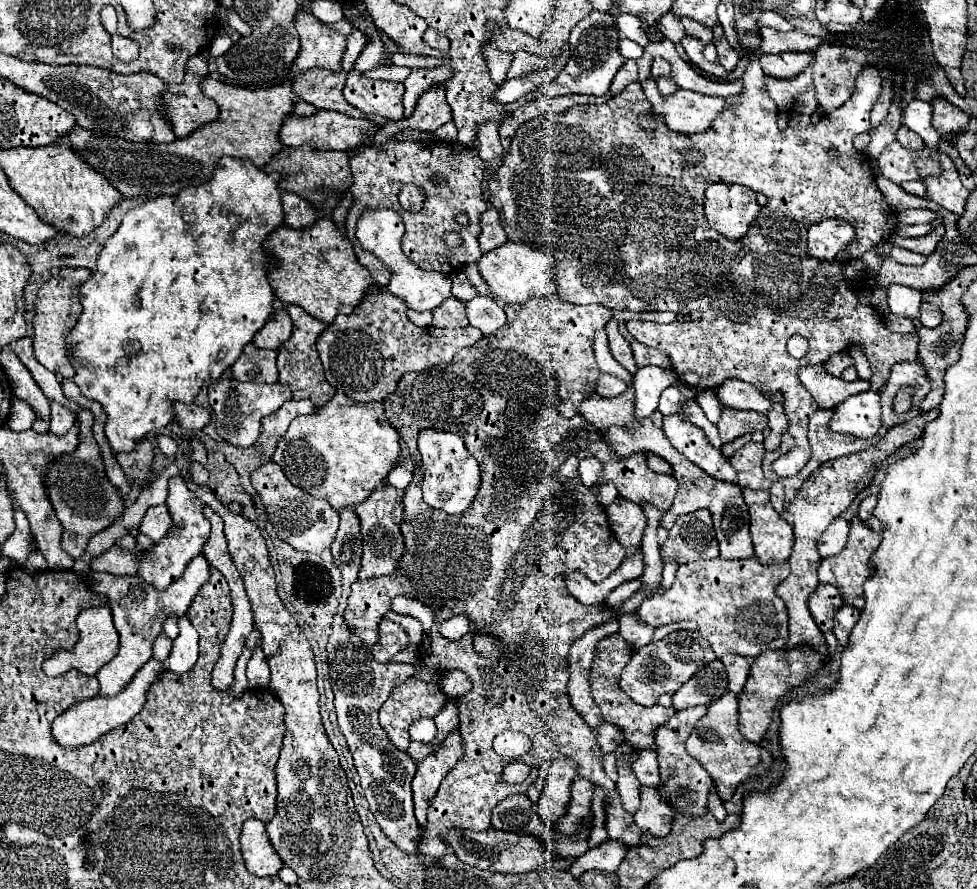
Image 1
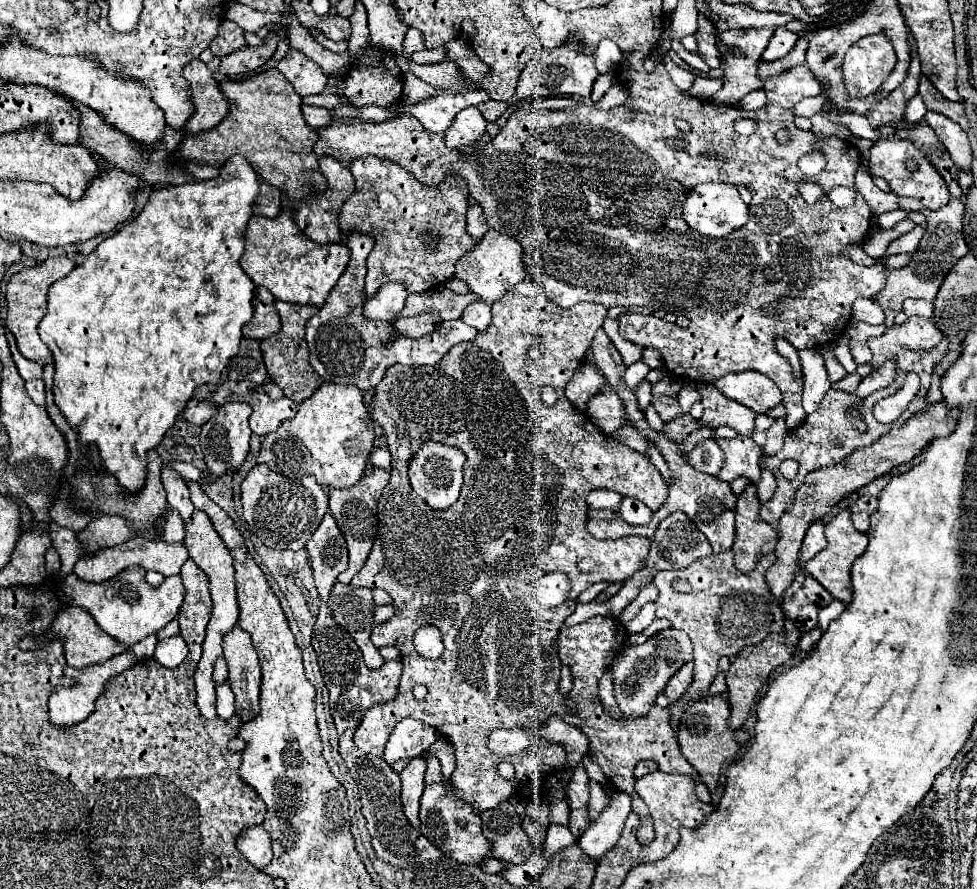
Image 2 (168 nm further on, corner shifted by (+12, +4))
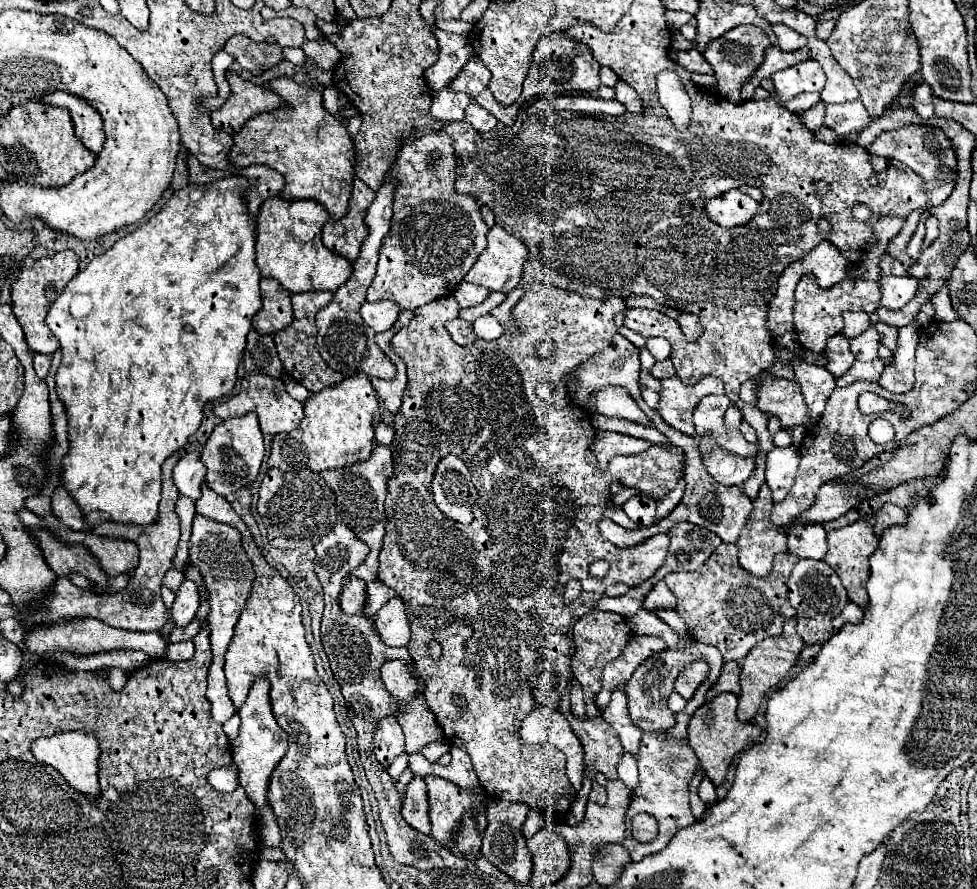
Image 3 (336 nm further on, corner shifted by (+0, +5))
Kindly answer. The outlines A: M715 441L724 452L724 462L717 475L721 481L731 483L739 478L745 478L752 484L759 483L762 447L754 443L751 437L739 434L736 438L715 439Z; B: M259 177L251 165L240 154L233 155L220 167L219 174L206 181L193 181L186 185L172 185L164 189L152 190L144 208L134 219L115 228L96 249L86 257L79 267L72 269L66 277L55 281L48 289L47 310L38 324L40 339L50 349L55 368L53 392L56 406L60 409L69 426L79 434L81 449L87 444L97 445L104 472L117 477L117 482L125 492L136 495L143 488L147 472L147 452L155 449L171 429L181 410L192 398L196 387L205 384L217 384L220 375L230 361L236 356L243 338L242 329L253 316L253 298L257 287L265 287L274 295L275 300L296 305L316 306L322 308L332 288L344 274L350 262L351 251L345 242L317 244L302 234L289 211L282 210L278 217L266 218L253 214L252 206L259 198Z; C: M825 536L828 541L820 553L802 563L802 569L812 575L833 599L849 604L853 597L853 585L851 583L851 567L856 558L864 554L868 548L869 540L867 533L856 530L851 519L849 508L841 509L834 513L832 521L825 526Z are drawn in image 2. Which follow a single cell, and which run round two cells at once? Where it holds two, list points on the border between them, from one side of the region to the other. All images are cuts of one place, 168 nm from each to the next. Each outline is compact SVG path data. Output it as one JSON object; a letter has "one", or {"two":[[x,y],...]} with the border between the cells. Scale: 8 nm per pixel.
{"A":"one","B":{"two":[[253,214],[247,221],[243,250],[238,262],[245,274],[257,286]]},"C":"one"}

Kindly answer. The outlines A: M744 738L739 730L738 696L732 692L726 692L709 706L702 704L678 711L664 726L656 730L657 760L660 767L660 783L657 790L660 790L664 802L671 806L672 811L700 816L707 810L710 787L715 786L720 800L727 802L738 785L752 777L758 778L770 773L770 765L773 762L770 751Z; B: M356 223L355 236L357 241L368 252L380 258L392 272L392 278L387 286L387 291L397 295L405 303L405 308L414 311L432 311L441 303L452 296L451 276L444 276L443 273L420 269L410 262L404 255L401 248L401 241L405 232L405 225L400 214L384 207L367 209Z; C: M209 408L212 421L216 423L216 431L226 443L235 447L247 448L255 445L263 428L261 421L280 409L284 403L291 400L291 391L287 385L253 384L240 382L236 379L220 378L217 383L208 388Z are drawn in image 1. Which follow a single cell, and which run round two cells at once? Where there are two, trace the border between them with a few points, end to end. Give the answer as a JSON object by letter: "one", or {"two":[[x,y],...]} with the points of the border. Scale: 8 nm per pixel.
{"A":{"two":[[708,706],[707,710],[693,725],[684,746],[709,774],[713,785]]},"B":"one","C":"one"}

